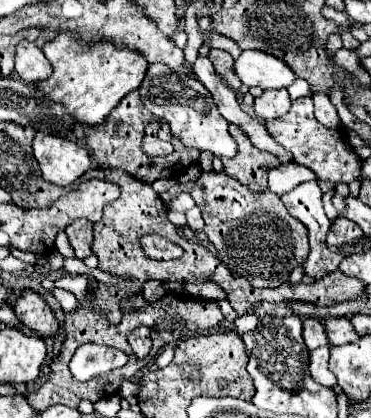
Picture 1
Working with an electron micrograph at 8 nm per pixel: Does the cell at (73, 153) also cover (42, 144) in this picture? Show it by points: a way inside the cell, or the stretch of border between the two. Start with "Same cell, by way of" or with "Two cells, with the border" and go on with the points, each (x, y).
Same cell, by way of (56, 152)

